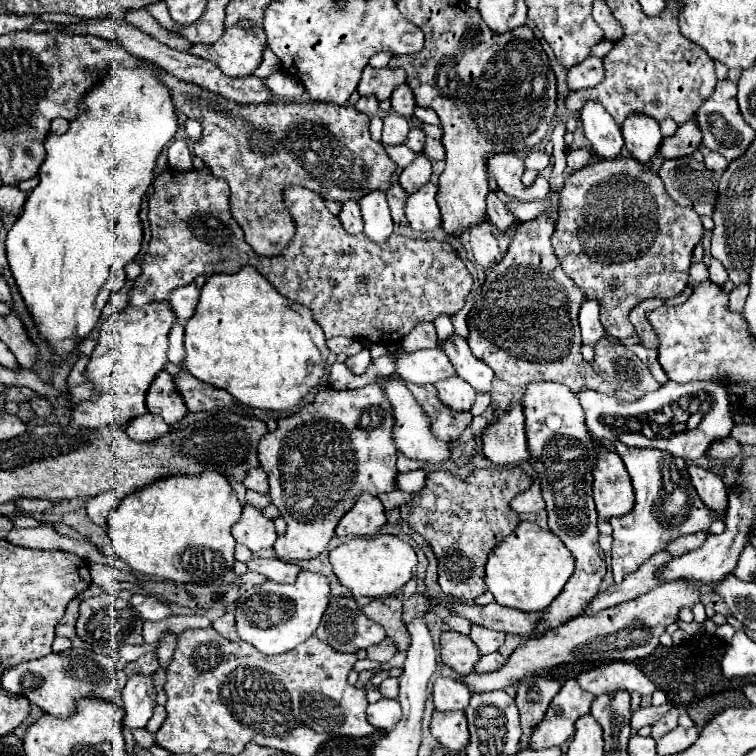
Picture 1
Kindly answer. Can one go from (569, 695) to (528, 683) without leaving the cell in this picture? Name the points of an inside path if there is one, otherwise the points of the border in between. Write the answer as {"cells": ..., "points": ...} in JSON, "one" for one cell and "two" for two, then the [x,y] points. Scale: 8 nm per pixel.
{"cells":"two","points":[[529,747],[531,733],[547,714],[554,696],[560,692],[563,686],[562,681]]}

